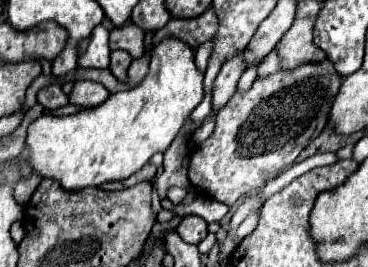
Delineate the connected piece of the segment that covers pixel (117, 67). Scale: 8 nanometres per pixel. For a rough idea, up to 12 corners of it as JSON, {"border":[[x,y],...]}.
{"border":[[126,50],[110,54],[110,72],[128,82],[128,66],[132,58]]}

